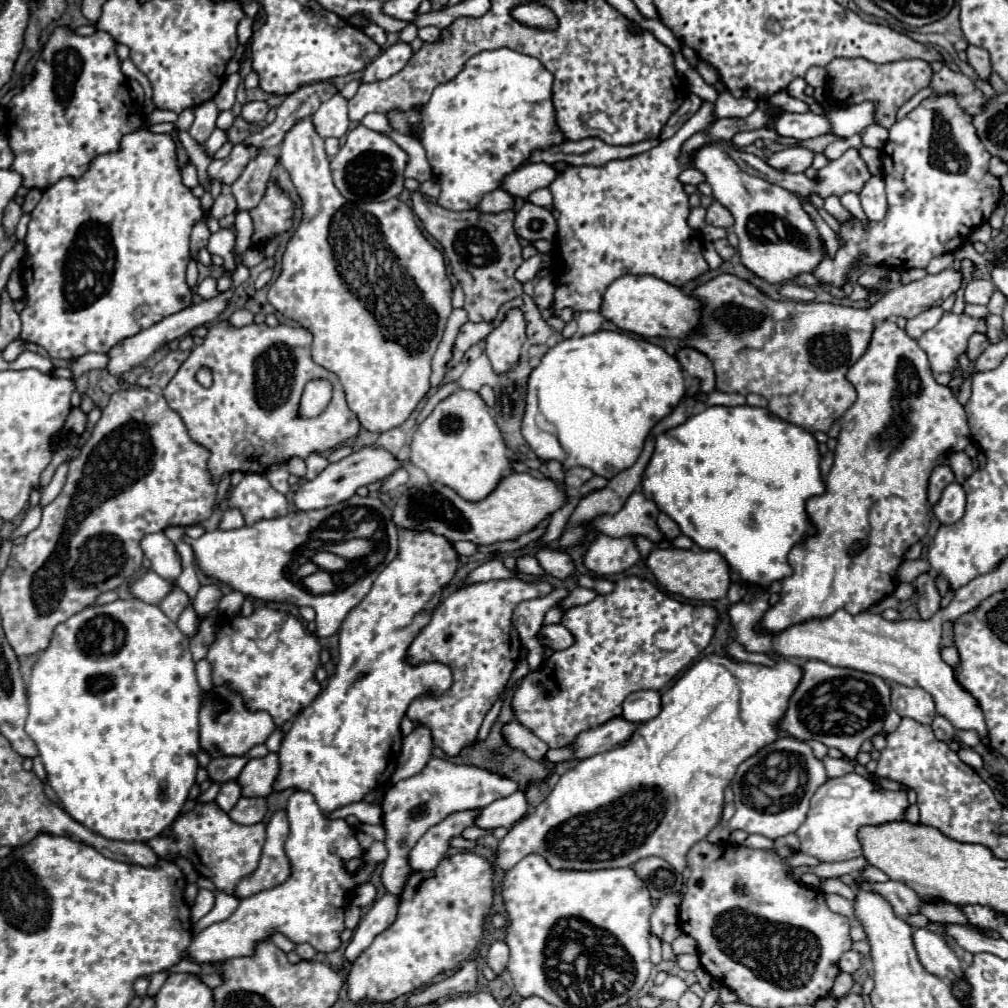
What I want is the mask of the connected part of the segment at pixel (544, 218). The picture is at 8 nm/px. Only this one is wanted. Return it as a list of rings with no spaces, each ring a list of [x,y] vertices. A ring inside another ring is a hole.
[[[525,201],[525,205],[515,215],[515,231],[519,237],[535,241],[535,239],[555,239],[557,223],[545,207],[537,207],[531,201]]]

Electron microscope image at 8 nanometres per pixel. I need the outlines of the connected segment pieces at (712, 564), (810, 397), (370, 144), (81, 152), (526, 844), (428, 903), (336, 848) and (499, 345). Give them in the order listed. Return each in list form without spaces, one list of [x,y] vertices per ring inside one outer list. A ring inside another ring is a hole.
[[[653,549],[649,559],[645,561],[659,583],[677,595],[697,601],[719,601],[727,597],[731,587],[729,565],[717,551],[685,551],[685,549]]]
[[[943,269],[941,273],[937,275],[927,275],[919,281],[911,281],[911,283],[899,283],[895,287],[891,287],[877,303],[873,303],[871,307],[865,307],[865,309],[855,309],[855,307],[845,307],[845,305],[835,305],[835,303],[801,303],[801,301],[773,301],[769,297],[765,297],[763,293],[757,291],[757,287],[753,287],[751,283],[735,277],[735,275],[719,275],[711,281],[707,281],[705,285],[697,287],[693,291],[695,297],[701,297],[705,299],[703,303],[703,311],[701,311],[701,323],[697,327],[697,331],[687,339],[687,341],[681,341],[683,347],[695,347],[697,351],[705,353],[711,361],[713,361],[713,367],[715,367],[715,379],[717,379],[717,389],[719,391],[725,391],[725,393],[741,393],[741,395],[747,395],[747,393],[757,393],[757,395],[763,395],[767,401],[769,401],[769,407],[771,407],[771,413],[779,415],[783,421],[789,421],[789,423],[795,423],[803,429],[807,429],[809,433],[817,433],[817,431],[823,431],[827,433],[829,427],[833,425],[835,419],[839,419],[853,403],[855,403],[855,389],[853,385],[847,381],[847,371],[851,365],[857,363],[857,359],[867,351],[869,343],[871,343],[871,333],[875,329],[877,323],[881,321],[887,321],[887,319],[893,319],[893,317],[905,317],[905,319],[913,319],[915,315],[931,309],[933,305],[941,305],[951,293],[955,293],[961,285],[961,273],[955,271],[955,269]]]
[[[357,125],[347,133],[345,145],[339,149],[339,153],[331,159],[331,171],[333,171],[333,181],[339,193],[353,201],[387,201],[393,197],[399,197],[405,181],[405,167],[409,163],[407,153],[393,143],[389,137],[375,133],[363,125]]]
[[[59,27],[43,47],[31,83],[7,105],[9,147],[15,155],[11,169],[23,177],[25,189],[45,191],[65,177],[83,177],[95,157],[119,151],[123,135],[139,129],[141,125],[143,117],[129,95],[127,77],[121,73],[121,61],[115,51],[113,37],[99,29],[89,37],[79,37],[73,31]]]
[[[705,655],[701,661],[697,661],[669,691],[663,693],[663,711],[651,719],[639,725],[639,729],[635,731],[635,735],[631,737],[631,741],[623,747],[605,751],[605,753],[597,753],[593,757],[581,759],[577,763],[577,767],[569,769],[559,783],[555,785],[555,789],[549,793],[549,797],[531,813],[527,815],[527,819],[519,821],[505,839],[499,841],[497,847],[497,865],[501,869],[511,869],[515,867],[525,855],[529,853],[539,853],[543,855],[551,867],[567,867],[567,869],[581,869],[581,871],[589,871],[589,869],[609,869],[609,867],[629,867],[633,863],[637,863],[639,859],[657,855],[661,859],[667,859],[671,863],[671,867],[675,867],[675,871],[683,873],[683,869],[687,867],[687,853],[689,849],[707,837],[707,833],[719,825],[719,817],[721,817],[721,807],[723,807],[723,791],[729,785],[729,781],[733,779],[739,763],[743,763],[745,759],[749,759],[751,755],[755,755],[755,751],[763,749],[767,743],[773,743],[777,739],[777,721],[783,717],[785,709],[787,709],[787,701],[791,697],[791,693],[795,691],[797,683],[801,679],[801,667],[793,665],[789,661],[777,661],[775,667],[763,667],[763,665],[753,665],[753,663],[739,663],[733,659],[727,659],[723,655]]]
[[[455,853],[445,857],[435,871],[425,873],[411,873],[405,889],[401,893],[401,905],[395,923],[379,933],[373,943],[353,961],[349,973],[349,997],[353,1001],[359,999],[373,999],[387,1003],[395,997],[409,995],[421,985],[429,983],[435,975],[455,969],[463,963],[483,935],[483,919],[489,913],[493,901],[493,869],[485,857],[475,853]]]
[[[295,791],[291,795],[287,817],[291,831],[285,841],[285,853],[291,863],[291,877],[277,887],[241,899],[229,919],[193,933],[185,959],[193,959],[197,963],[221,963],[225,959],[249,957],[261,941],[271,939],[275,933],[283,933],[293,943],[309,943],[319,953],[333,953],[341,947],[345,907],[351,903],[351,893],[367,883],[375,867],[387,859],[385,843],[375,841],[371,847],[363,849],[353,827],[345,819],[325,817],[313,795],[305,791]],[[349,859],[363,861],[355,873],[345,867]]]
[[[509,309],[499,327],[485,339],[485,353],[497,373],[509,371],[521,357],[525,345],[525,317],[521,309]]]

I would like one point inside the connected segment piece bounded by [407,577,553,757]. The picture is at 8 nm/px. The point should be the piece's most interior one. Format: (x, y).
(471, 631)

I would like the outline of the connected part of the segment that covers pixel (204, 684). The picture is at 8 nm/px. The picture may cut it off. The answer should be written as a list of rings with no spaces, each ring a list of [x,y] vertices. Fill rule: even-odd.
[[[201,659],[197,661],[197,681],[199,681],[199,687],[203,693],[209,693],[213,683],[211,683],[211,665],[207,663],[207,659]]]

